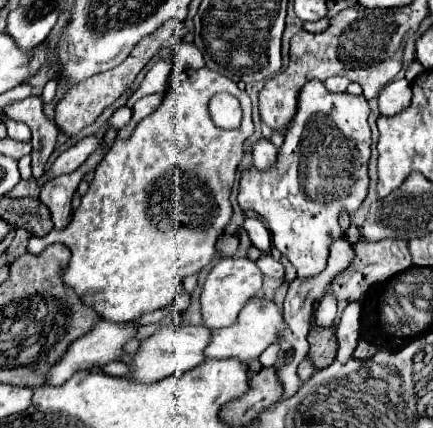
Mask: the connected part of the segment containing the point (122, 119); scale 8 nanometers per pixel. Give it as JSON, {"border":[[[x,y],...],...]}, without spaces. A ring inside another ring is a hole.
{"border":[[[123,106],[123,108],[119,108],[119,110],[111,116],[111,128],[121,130],[129,120],[131,120],[131,108]]]}

